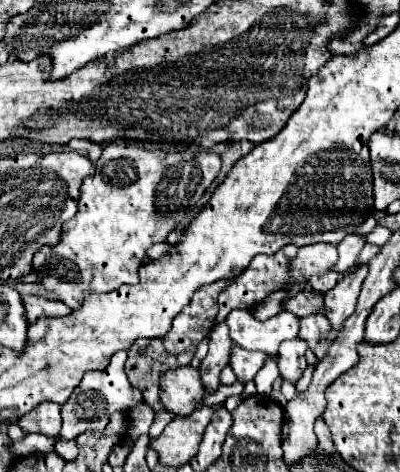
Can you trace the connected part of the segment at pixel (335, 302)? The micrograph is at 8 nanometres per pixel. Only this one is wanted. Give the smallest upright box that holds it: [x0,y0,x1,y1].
[314,266,366,362]

